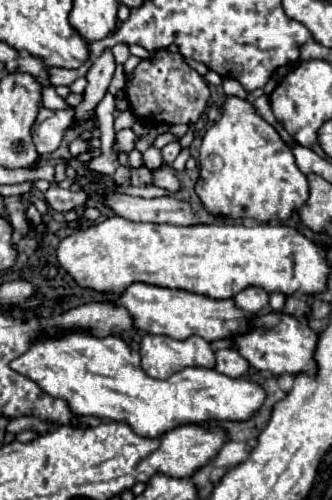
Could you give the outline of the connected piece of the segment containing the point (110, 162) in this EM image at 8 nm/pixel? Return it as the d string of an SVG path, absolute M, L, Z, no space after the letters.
M100 124L98 126L100 128L100 132L102 132L102 136L100 136L100 140L102 140L102 146L100 146L100 156L96 156L96 158L90 158L88 162L86 162L86 168L88 170L92 170L92 172L98 172L98 174L102 174L102 176L112 176L114 172L116 172L116 168L120 166L120 162L118 162L118 156L116 156L116 152L114 152L114 136L116 136L116 132L114 132L114 128L108 124Z

